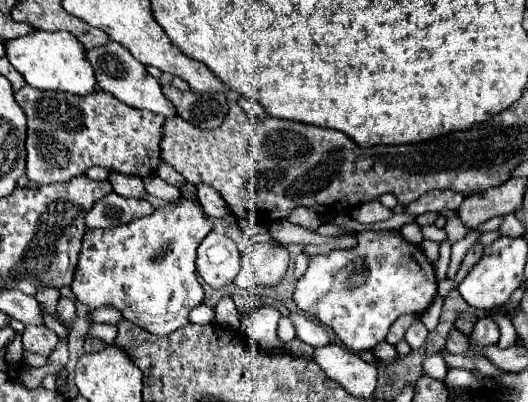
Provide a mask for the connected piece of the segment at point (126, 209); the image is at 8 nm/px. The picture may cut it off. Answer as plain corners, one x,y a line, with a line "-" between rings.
112,193
100,199
90,209
90,213
86,215
86,225
90,229
118,227
120,223
130,223
132,219
152,215
152,211
156,211
156,207
144,199
126,199
126,197

